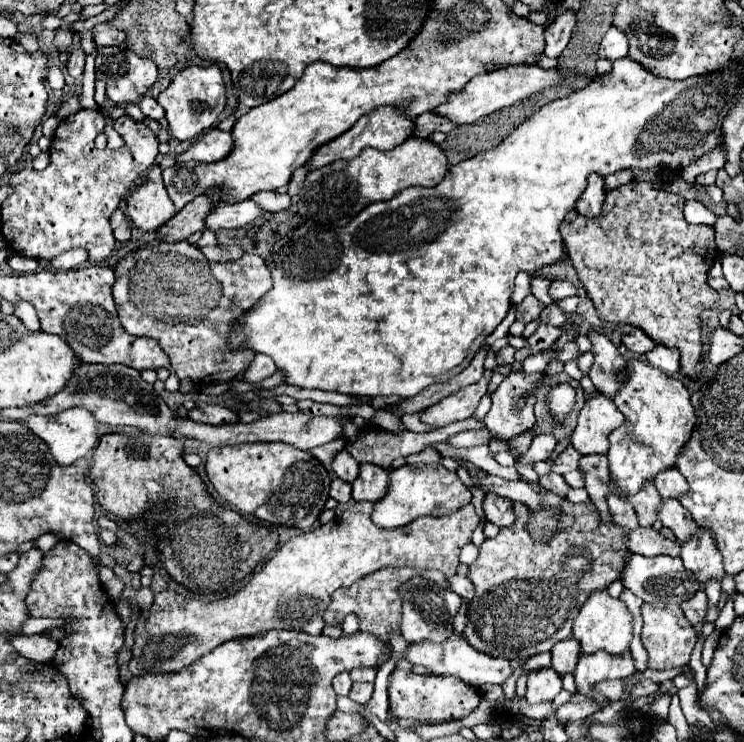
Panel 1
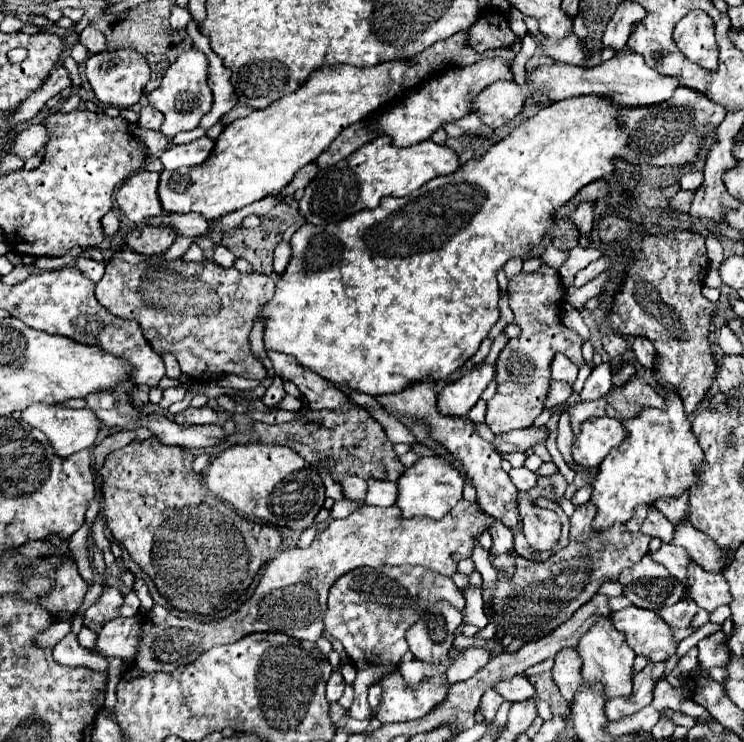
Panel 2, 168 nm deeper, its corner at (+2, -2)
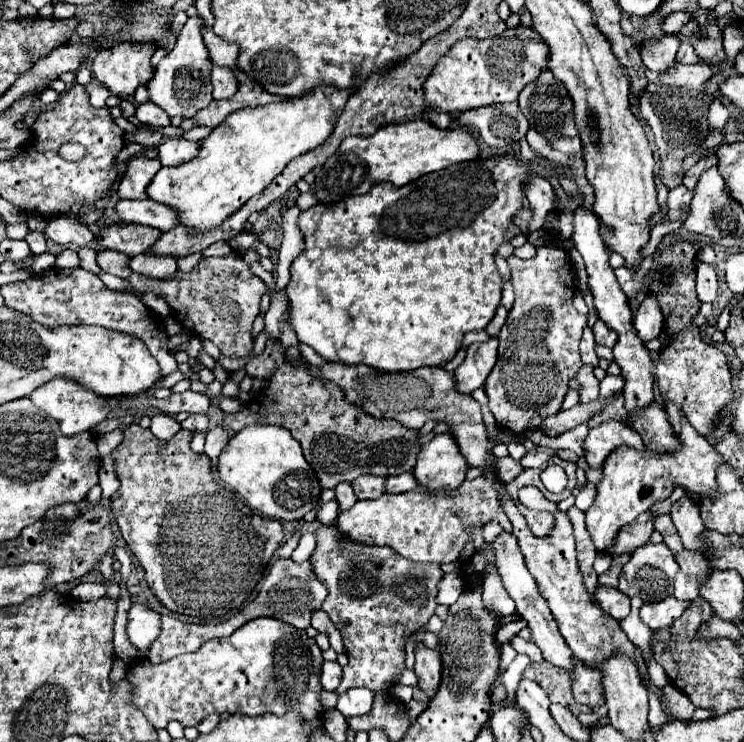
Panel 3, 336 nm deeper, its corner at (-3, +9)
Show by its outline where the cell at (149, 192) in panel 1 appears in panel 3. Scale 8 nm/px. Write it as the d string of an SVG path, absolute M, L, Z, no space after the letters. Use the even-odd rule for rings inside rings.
M145 154L131 158L127 162L125 174L121 176L117 196L119 198L139 198L139 200L147 198L145 188L149 186L149 182L153 180L153 176L157 174L159 168L161 168L161 164L157 160L147 158Z

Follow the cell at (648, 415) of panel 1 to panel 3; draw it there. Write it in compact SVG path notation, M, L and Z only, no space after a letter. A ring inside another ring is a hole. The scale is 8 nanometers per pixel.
M687 420L679 434L679 452L661 456L653 456L649 454L649 450L637 452L633 448L617 448L615 452L611 452L603 468L603 480L597 486L597 498L593 506L585 512L585 526L597 552L609 552L617 532L623 526L631 524L641 512L649 510L655 502L665 500L671 494L673 484L715 500L719 496L715 470L721 464L725 464L723 456L715 452L709 440L699 436Z

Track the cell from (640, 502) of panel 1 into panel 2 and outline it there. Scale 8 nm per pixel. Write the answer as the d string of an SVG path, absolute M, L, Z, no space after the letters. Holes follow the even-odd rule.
M648 505L648 517L642 523L642 533L650 535L650 537L660 537L662 543L670 543L672 541L672 523L660 515L660 511L656 511L654 505Z

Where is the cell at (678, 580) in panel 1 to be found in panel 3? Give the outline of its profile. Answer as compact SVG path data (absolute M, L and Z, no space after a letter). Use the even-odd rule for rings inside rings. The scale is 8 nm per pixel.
M647 542L645 546L637 548L637 552L633 552L631 560L623 566L617 588L627 596L639 594L639 598L643 602L661 602L661 600L673 596L673 582L675 582L677 572L679 572L679 564L675 560L675 556L669 552L669 548L665 548L665 544Z

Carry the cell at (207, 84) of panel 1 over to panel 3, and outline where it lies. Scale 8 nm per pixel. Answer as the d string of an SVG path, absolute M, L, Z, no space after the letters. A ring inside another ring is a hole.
M191 16L183 30L177 36L175 48L155 66L155 76L147 84L149 100L165 110L169 116L183 116L191 118L197 110L205 108L213 96L211 96L211 60L207 54L207 48L201 38L201 26L203 20L199 16Z

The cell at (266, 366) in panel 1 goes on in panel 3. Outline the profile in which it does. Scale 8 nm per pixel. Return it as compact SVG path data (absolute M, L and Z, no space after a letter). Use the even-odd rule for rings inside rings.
M291 206L285 214L283 214L283 242L281 242L281 250L279 250L279 264L277 264L277 282L275 282L275 290L285 288L289 284L289 266L291 262L301 254L303 250L303 234L297 226L297 216L299 216L299 206Z

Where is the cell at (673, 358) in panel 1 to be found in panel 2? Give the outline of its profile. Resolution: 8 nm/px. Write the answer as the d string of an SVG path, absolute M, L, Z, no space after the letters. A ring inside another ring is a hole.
M636 337L634 343L632 343L632 349L636 353L636 359L648 367L648 369L654 369L654 363L656 363L656 349L654 345L646 339L646 337Z

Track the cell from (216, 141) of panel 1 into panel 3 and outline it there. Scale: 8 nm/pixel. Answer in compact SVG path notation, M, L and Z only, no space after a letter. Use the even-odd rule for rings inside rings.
M167 138L159 144L157 160L163 166L179 166L189 162L193 156L197 156L197 142L187 142L183 138Z

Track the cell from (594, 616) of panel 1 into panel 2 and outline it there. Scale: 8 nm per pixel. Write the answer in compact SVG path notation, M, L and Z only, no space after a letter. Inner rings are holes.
M600 617L594 625L580 637L578 653L582 657L582 677L586 681L602 681L606 687L606 697L626 697L632 691L632 667L634 667L634 651L626 643L626 635L618 631L612 623L612 617Z

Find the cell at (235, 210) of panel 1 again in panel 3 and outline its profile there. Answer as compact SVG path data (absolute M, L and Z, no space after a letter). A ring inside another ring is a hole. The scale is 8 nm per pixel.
M149 198L147 200L119 200L115 204L115 210L117 210L117 216L129 224L145 224L161 232L167 232L169 228L177 226L177 214L169 206L151 202Z

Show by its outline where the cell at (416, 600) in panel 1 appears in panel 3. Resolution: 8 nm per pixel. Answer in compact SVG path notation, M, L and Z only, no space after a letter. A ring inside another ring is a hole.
M417 646L415 674L419 676L417 686L431 700L441 680L441 656L437 656L437 650L427 650L425 646Z

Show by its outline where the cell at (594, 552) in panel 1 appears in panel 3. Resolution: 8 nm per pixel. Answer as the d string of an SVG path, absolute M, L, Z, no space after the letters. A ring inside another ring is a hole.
M651 510L643 512L633 524L625 526L619 534L617 534L617 540L611 548L611 552L605 552L609 558L615 558L617 554L623 554L623 552L633 552L635 548L643 546L649 542L649 536L653 532L653 522L655 522L655 514Z

